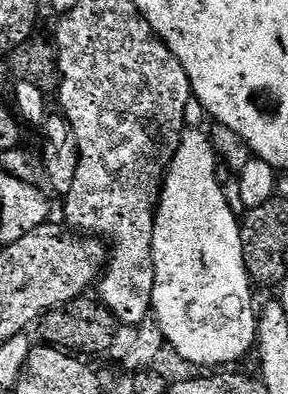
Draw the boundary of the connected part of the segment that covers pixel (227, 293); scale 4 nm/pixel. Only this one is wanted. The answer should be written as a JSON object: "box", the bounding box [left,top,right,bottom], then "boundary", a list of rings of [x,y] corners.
{"box":[152,129,258,368],"boundary":[[[186,129],[182,133],[181,140],[177,144],[177,149],[173,152],[173,159],[169,165],[169,171],[165,173],[165,185],[161,188],[161,203],[157,206],[157,219],[155,220],[155,232],[153,233],[153,263],[155,264],[155,288],[153,289],[153,309],[152,317],[157,319],[161,326],[161,331],[166,343],[177,349],[177,354],[185,362],[190,362],[193,366],[209,366],[205,368],[225,368],[228,362],[237,362],[250,349],[254,349],[257,340],[257,319],[258,311],[253,310],[253,289],[254,283],[251,281],[245,261],[243,260],[243,240],[241,239],[241,223],[238,215],[233,215],[233,206],[229,203],[229,198],[225,195],[225,190],[221,187],[221,182],[217,179],[217,166],[219,159],[213,150],[213,142],[204,129]]]}

